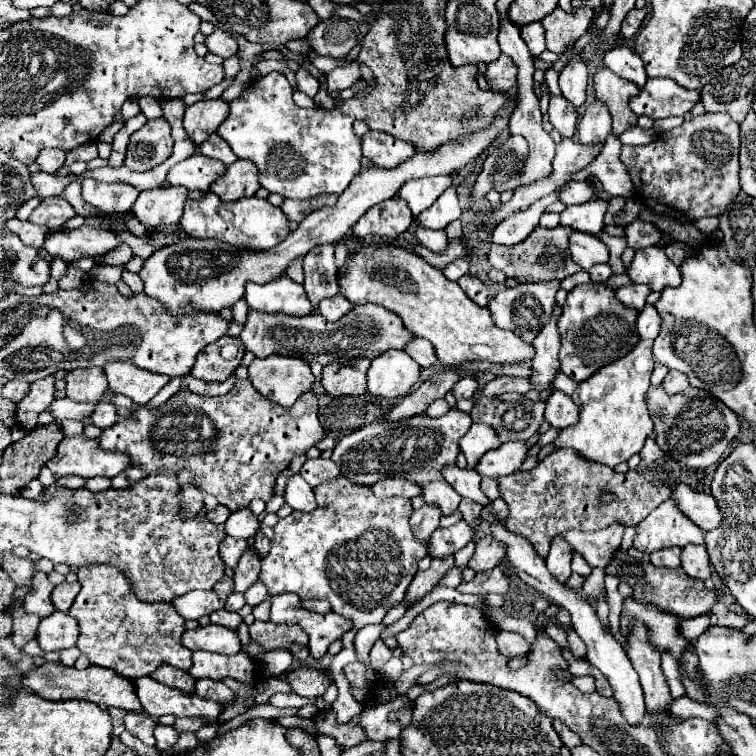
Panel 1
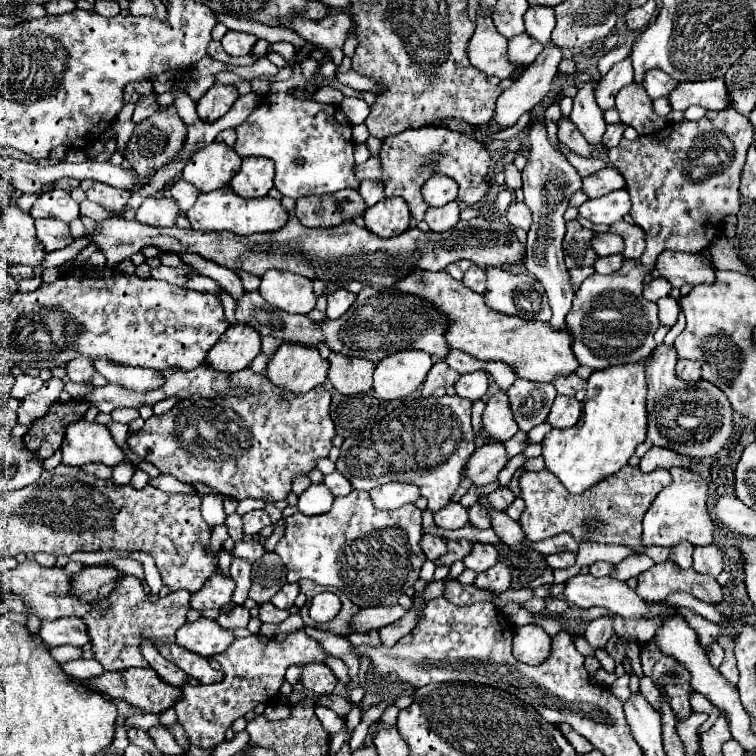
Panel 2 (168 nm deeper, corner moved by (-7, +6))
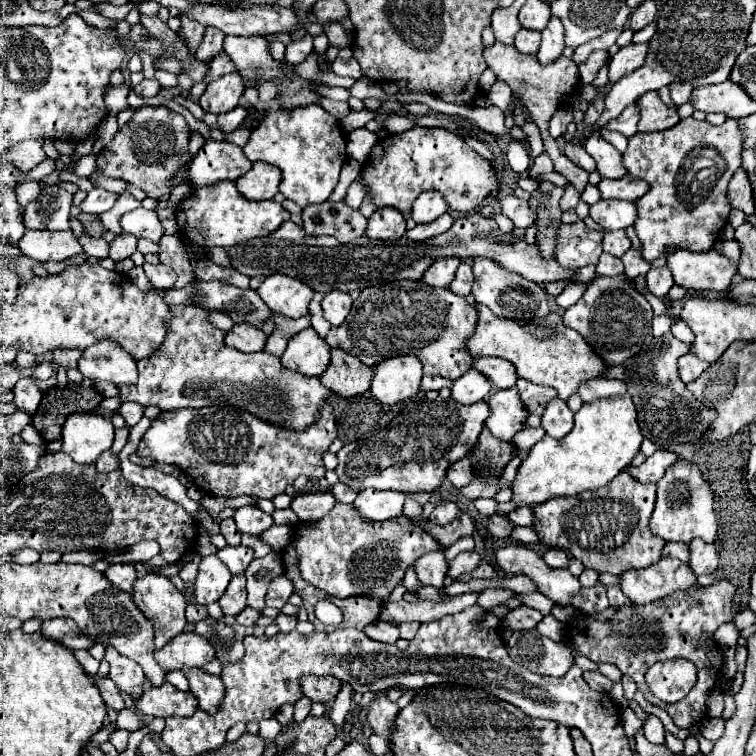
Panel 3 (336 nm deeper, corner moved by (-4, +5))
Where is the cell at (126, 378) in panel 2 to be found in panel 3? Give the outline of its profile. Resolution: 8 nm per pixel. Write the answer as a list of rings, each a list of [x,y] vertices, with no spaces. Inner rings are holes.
[[[102,340],[84,350],[78,370],[90,380],[108,380],[116,386],[134,384],[138,380],[138,366],[110,340]]]

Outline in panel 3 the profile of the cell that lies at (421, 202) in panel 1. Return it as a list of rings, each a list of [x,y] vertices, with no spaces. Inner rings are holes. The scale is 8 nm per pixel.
[[[428,190],[416,198],[412,218],[416,224],[426,224],[436,220],[446,210],[448,210],[448,204],[444,202],[444,194],[440,194],[440,190]]]

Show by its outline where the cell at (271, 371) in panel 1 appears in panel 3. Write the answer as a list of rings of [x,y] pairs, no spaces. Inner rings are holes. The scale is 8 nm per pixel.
[[[314,328],[296,334],[282,354],[282,364],[304,376],[322,376],[330,364],[330,348]]]

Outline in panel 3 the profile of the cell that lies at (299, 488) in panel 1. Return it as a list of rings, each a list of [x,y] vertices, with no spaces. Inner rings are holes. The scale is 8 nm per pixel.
[[[306,492],[306,494],[298,494],[290,508],[296,512],[296,516],[302,522],[314,522],[324,518],[324,514],[328,514],[332,510],[332,506],[336,504],[336,498],[332,492]]]

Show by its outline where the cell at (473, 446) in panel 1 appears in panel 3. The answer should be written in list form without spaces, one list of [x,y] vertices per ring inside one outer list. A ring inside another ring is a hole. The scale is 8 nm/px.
[[[516,388],[498,390],[488,398],[490,416],[486,418],[486,426],[492,436],[500,440],[510,440],[516,432],[522,430],[522,422],[526,420],[528,412],[518,396]]]

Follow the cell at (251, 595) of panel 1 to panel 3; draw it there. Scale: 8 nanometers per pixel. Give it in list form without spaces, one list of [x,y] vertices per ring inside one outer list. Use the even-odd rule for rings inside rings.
[[[270,552],[264,558],[254,558],[244,572],[244,576],[248,580],[248,584],[246,584],[248,606],[262,610],[266,606],[264,598],[266,598],[268,582],[272,582],[272,578],[282,576],[282,574],[284,574],[284,562],[278,552]]]

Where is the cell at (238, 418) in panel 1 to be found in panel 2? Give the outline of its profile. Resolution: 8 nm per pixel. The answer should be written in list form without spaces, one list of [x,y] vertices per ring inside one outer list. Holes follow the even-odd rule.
[[[251,369],[233,373],[231,383],[249,393],[219,401],[199,397],[179,401],[169,413],[147,419],[145,427],[133,433],[127,443],[161,473],[185,483],[203,483],[237,501],[247,497],[281,501],[289,495],[293,479],[309,475],[317,459],[331,451],[331,439],[335,437],[329,415],[331,395],[323,385],[307,393],[285,391]]]

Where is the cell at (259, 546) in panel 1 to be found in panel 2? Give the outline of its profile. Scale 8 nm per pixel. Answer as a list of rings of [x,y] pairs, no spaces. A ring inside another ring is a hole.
[[[253,539],[251,541],[239,541],[233,547],[233,557],[241,557],[247,561],[257,561],[259,557],[263,557],[263,553],[265,553],[265,547]]]

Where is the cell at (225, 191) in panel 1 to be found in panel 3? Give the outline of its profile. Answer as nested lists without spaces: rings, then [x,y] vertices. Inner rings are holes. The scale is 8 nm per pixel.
[[[266,162],[252,164],[244,176],[236,180],[238,192],[248,200],[270,200],[278,192],[280,170]]]

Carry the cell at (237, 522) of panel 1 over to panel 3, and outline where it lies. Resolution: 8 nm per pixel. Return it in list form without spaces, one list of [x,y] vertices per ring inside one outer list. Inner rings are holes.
[[[258,506],[238,508],[234,514],[234,520],[236,520],[236,526],[242,534],[252,534],[252,536],[262,534],[264,530],[268,530],[274,524],[272,516],[262,512]]]

